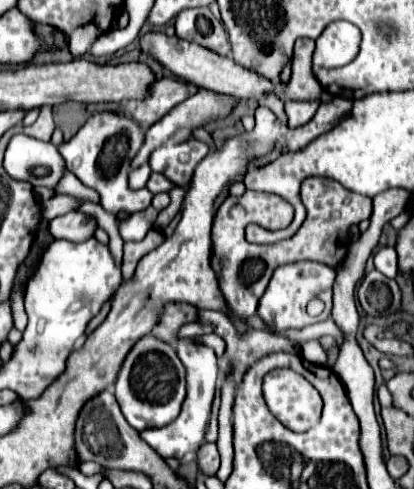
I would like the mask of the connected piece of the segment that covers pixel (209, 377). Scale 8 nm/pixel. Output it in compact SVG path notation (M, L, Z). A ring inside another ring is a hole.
M182 339L178 343L178 357L186 367L186 381L188 381L188 393L186 401L182 405L180 415L166 427L160 429L146 429L140 433L140 437L160 455L160 457L176 457L182 459L188 451L198 451L200 445L204 443L204 435L210 423L210 411L212 411L212 401L216 393L216 379L218 379L218 361L216 355L212 353L210 347L198 345L192 339Z

